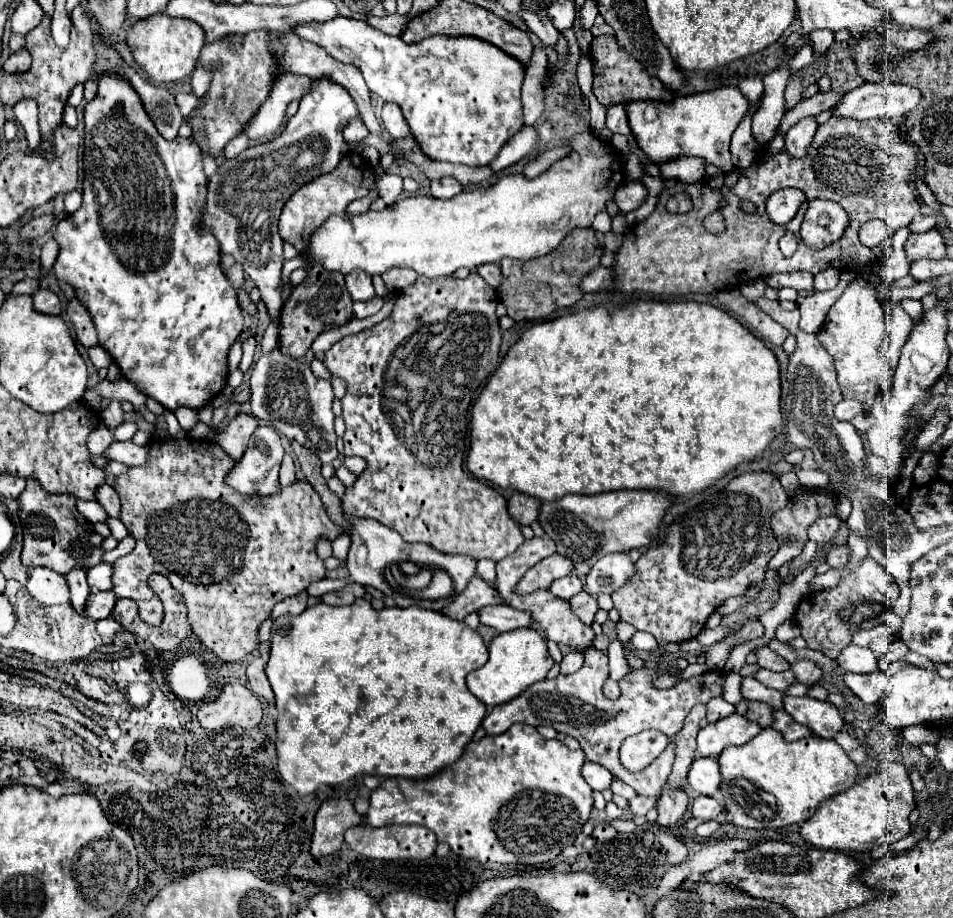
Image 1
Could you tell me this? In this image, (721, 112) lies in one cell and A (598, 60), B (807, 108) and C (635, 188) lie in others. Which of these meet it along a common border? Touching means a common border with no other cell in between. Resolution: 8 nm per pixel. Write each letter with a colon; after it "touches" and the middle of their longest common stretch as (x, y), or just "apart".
A: touches (645, 100)
B: apart
C: apart

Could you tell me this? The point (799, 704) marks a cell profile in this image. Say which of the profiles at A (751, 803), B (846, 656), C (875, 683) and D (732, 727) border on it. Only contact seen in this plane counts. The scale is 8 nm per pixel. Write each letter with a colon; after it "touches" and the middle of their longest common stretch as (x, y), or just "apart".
A: touches (822, 737)
B: apart
C: apart
D: apart

